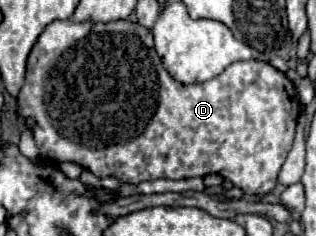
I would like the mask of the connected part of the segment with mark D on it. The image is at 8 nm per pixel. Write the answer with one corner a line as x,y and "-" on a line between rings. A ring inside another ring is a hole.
54,20
48,24
28,56
26,82
20,98
24,100
22,118
40,154
48,160
76,162
96,176
114,176
128,184
156,178
204,178
214,172
238,186
246,196
264,196
278,184
280,168
292,150
300,114
296,86
286,74
264,60
234,62
220,76
202,84
188,86
174,80
154,50
152,32
130,20
106,24
92,20
-
64,96
68,96
70,102
74,98
74,114
66,112

